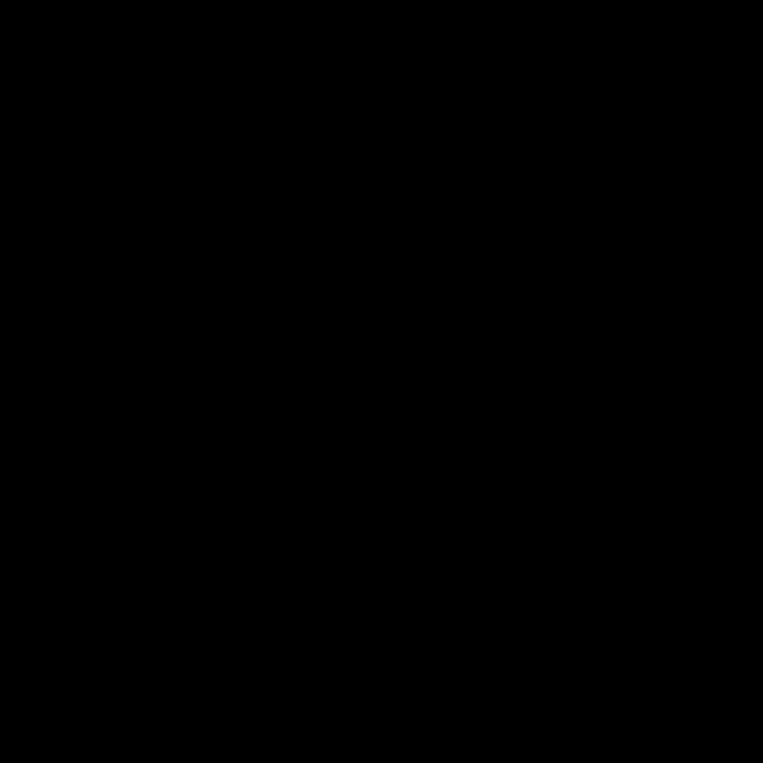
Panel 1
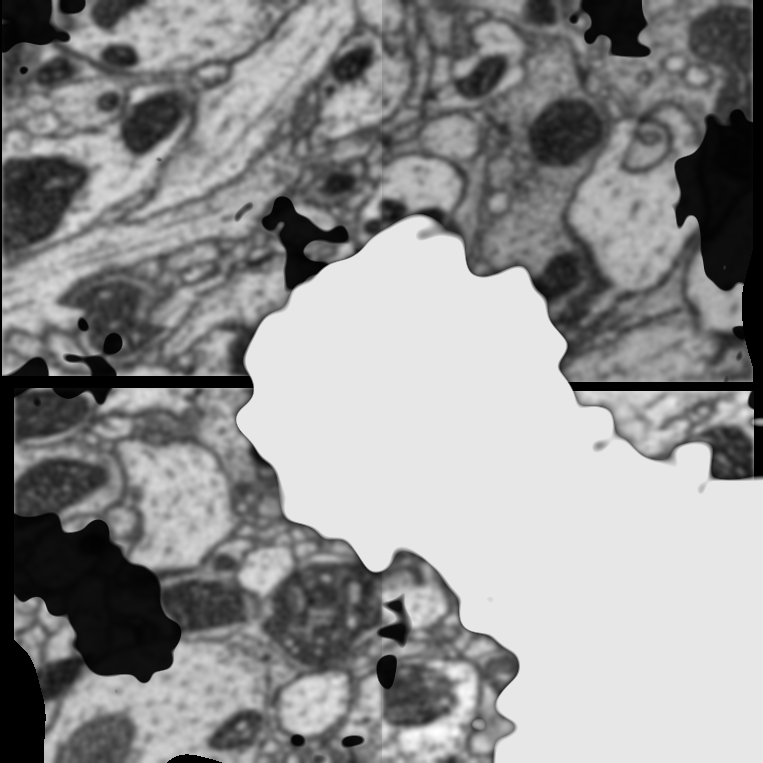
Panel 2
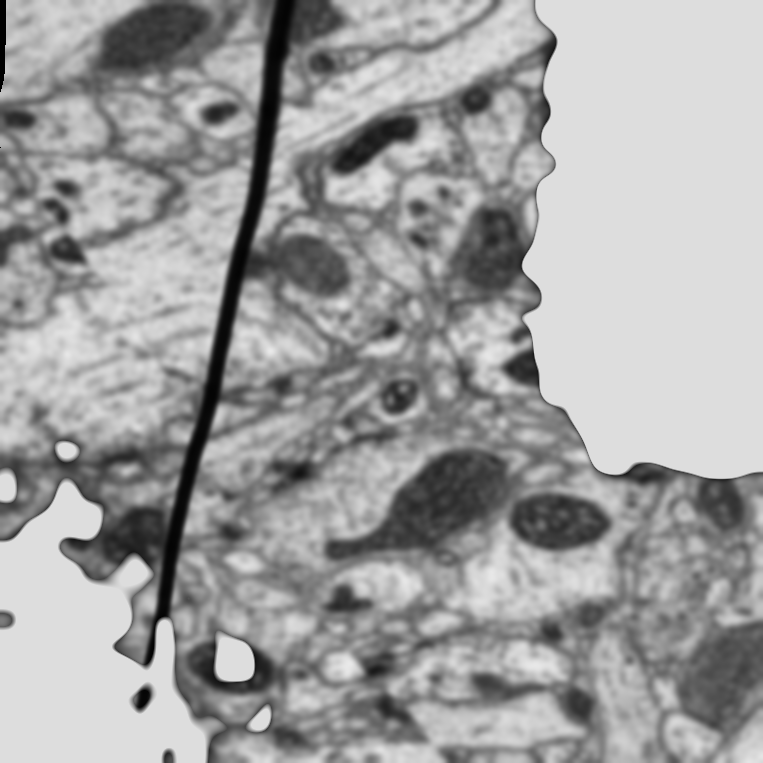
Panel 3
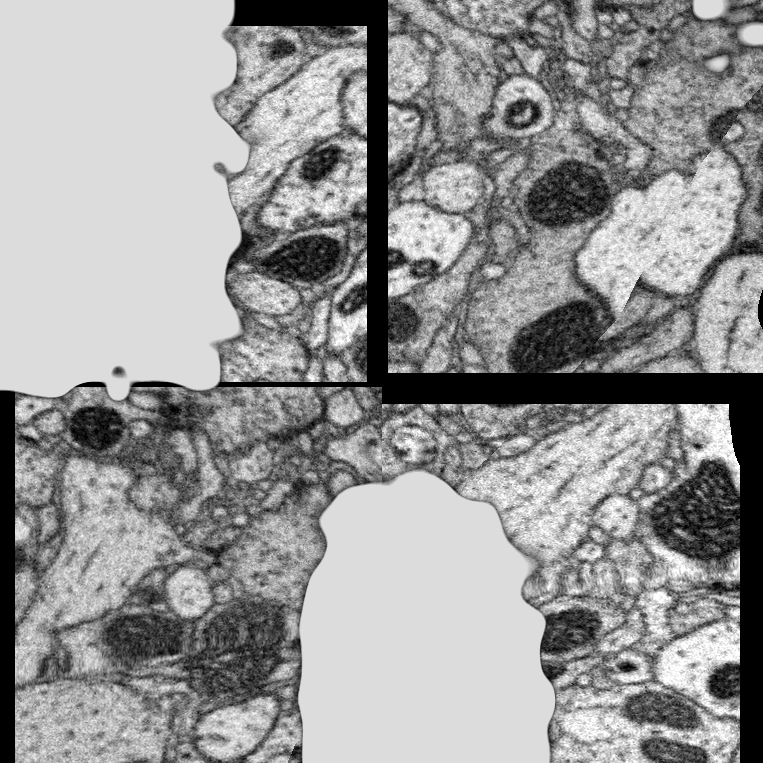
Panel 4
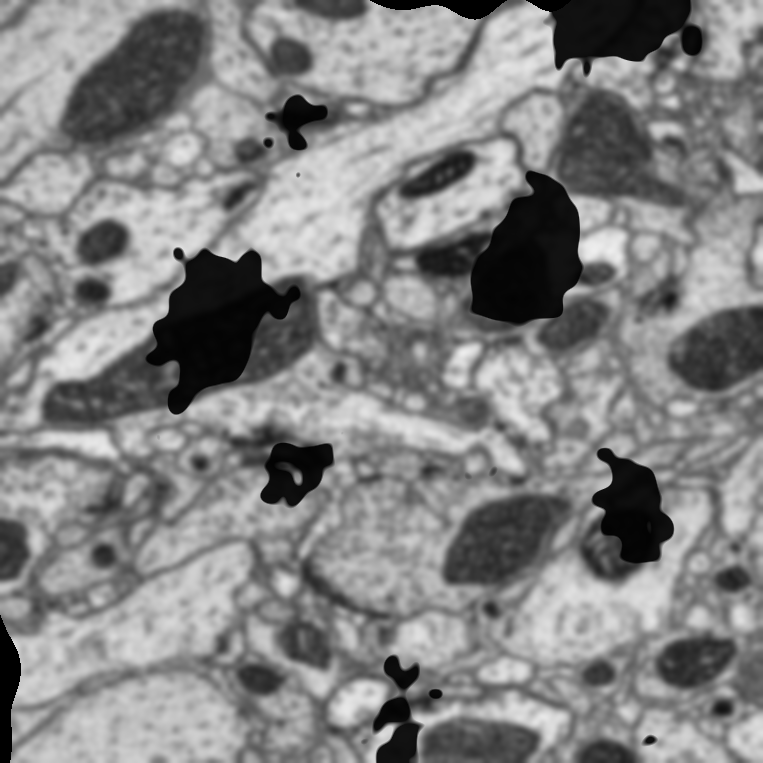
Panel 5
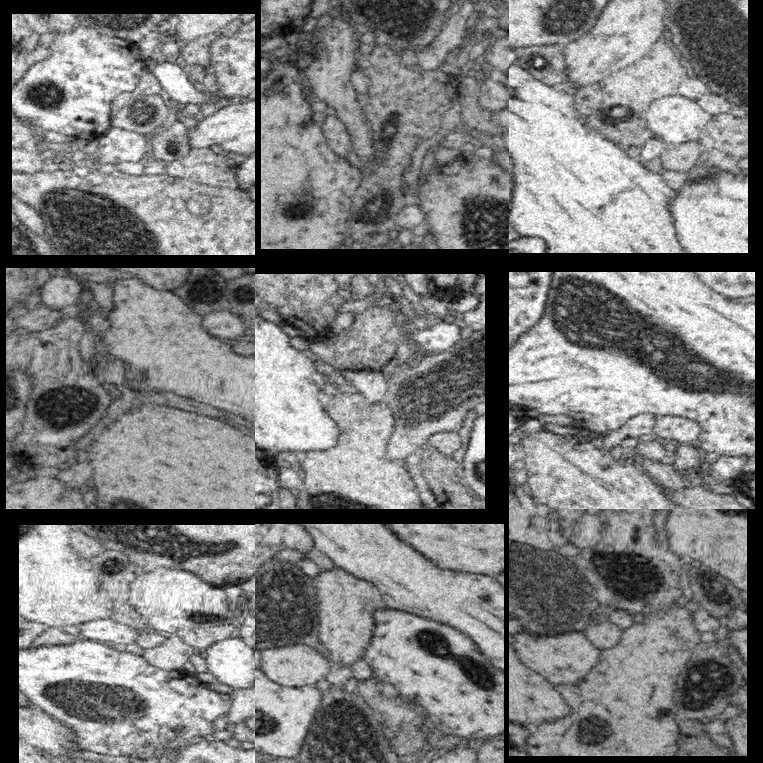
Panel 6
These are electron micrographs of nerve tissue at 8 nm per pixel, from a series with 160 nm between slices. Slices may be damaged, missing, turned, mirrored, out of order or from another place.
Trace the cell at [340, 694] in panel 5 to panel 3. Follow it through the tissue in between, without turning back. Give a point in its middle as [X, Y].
[347, 665]

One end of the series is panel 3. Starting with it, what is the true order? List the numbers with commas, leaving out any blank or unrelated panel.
3, 6, 5, 4, 2

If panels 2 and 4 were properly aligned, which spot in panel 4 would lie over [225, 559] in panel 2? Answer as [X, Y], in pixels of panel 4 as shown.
[147, 585]

